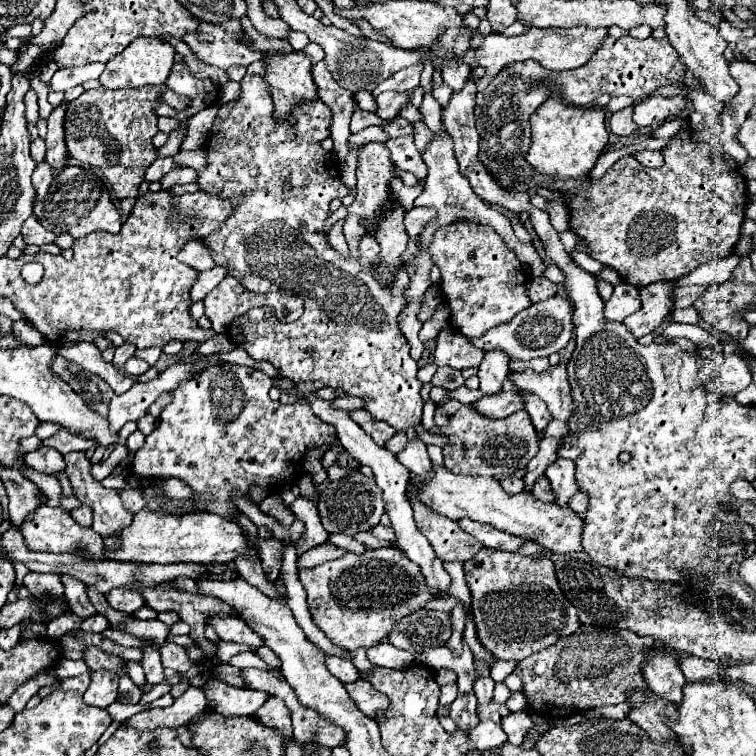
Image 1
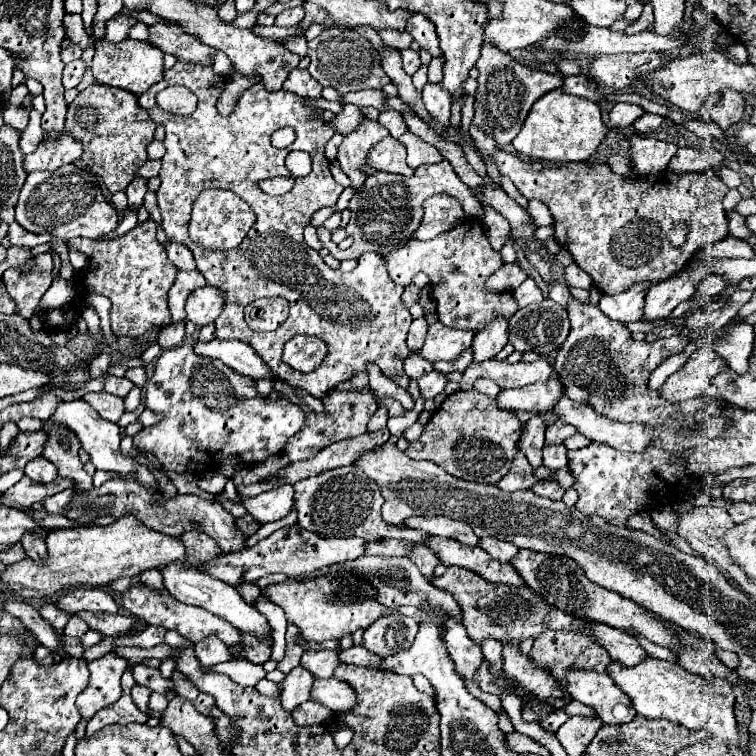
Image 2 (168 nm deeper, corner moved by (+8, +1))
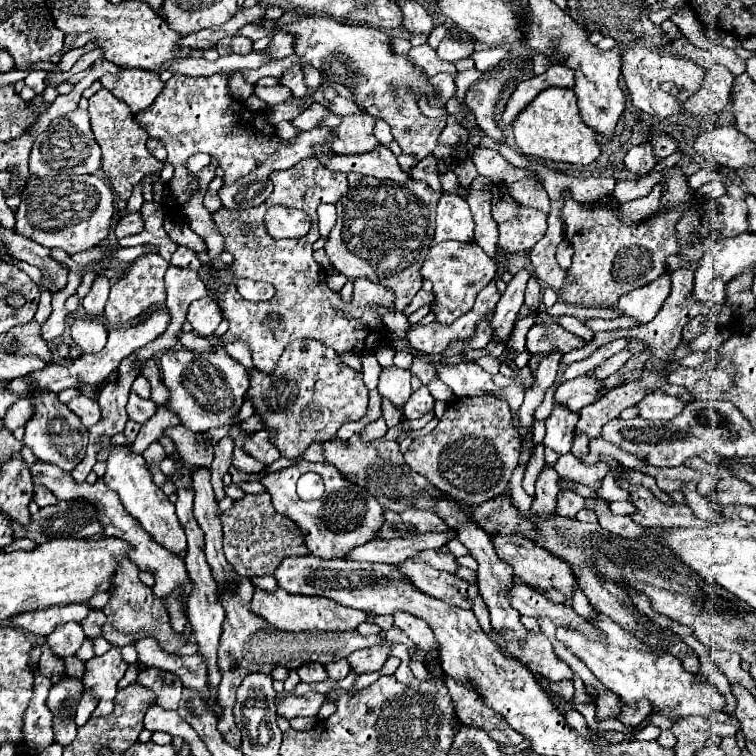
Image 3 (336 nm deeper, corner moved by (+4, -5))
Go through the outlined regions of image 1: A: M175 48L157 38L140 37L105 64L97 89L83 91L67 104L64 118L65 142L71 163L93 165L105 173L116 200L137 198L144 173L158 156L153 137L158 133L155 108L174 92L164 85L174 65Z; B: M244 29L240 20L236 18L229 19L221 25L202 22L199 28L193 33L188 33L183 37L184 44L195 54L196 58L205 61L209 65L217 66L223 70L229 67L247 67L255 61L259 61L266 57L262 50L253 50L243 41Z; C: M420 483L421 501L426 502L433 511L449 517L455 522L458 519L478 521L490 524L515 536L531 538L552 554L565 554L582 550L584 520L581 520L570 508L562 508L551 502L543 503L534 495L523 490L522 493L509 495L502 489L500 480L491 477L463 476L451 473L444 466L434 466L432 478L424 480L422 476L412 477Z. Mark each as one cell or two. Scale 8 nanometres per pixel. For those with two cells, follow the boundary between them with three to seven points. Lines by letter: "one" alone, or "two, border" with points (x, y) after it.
A: two, border (163, 84), (145, 84), (143, 86), (125, 88), (101, 86)
B: one
C: one

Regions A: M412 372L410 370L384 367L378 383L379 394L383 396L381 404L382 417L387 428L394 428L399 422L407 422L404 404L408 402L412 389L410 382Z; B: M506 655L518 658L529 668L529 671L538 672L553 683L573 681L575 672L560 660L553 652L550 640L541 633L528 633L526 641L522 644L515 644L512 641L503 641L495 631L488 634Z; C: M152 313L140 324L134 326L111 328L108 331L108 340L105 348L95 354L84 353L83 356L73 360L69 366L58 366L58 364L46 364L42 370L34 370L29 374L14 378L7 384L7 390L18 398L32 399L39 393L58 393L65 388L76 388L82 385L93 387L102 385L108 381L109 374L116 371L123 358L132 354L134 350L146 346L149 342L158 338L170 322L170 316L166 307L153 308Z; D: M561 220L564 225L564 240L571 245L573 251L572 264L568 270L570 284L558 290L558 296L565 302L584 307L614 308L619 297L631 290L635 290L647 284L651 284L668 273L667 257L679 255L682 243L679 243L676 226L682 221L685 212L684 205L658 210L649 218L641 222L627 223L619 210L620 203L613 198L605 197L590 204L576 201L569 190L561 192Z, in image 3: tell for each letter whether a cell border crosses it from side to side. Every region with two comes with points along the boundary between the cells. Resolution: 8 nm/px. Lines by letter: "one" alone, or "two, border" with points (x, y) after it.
A: two, border (383, 399), (386, 397), (395, 406), (399, 412), (400, 421)
B: one
C: one
D: one

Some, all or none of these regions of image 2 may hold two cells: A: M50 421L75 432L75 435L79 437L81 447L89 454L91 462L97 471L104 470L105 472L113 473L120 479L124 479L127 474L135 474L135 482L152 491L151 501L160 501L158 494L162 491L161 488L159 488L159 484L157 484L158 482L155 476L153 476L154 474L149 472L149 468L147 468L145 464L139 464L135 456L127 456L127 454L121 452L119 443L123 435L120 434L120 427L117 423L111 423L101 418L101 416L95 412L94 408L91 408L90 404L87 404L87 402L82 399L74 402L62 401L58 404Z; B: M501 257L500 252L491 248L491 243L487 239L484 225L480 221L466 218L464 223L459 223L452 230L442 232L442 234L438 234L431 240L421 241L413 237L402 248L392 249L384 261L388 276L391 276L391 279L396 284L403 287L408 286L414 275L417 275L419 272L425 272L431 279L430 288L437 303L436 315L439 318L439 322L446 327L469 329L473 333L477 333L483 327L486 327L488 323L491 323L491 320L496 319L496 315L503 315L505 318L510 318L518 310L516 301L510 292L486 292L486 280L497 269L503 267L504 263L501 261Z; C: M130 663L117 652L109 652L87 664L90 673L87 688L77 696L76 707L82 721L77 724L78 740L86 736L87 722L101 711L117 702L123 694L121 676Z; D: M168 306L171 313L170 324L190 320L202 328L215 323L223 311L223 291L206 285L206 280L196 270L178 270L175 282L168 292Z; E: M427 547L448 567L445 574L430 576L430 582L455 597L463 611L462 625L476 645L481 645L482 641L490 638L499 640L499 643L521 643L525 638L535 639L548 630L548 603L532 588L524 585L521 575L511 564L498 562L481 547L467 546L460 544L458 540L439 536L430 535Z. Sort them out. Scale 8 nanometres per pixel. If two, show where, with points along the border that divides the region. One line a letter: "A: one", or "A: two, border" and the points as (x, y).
A: one
B: one
C: one
D: two, border (206, 285), (195, 289), (186, 298), (184, 305), (186, 319)
E: two, border (448, 567), (450, 565), (466, 567), (491, 583), (512, 586), (523, 585)

